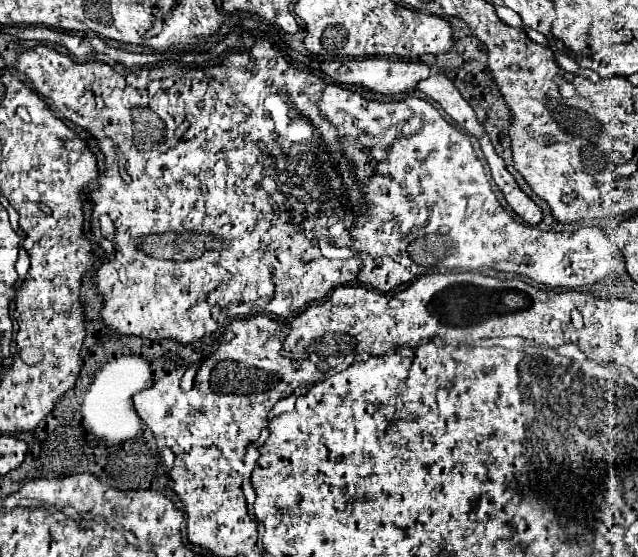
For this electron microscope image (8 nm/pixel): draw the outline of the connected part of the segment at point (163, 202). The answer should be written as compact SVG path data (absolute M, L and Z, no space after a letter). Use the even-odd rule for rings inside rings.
M256 39L250 51L232 53L226 57L222 65L208 67L206 71L192 71L190 67L176 67L176 65L114 71L104 63L82 63L82 65L74 63L70 57L44 45L38 45L22 53L18 57L16 69L30 77L34 89L42 97L48 97L54 109L62 117L92 133L98 139L100 151L106 155L108 167L104 171L104 189L96 189L90 195L94 201L92 233L106 251L104 263L94 275L94 283L98 287L98 293L104 295L104 309L102 309L104 323L122 335L136 335L152 341L174 339L186 345L200 341L204 335L222 331L224 321L228 321L230 309L244 307L250 313L288 319L294 317L300 311L300 307L310 305L314 301L322 301L334 287L340 285L358 283L350 286L369 285L369 289L390 293L386 291L403 291L424 273L433 272L474 271L498 279L518 279L518 275L522 275L552 289L580 289L582 285L592 285L598 279L606 277L622 261L618 247L610 243L608 237L598 227L584 227L574 233L552 233L552 231L540 231L538 227L522 223L514 219L510 213L506 213L504 207L498 203L496 195L492 193L484 165L476 157L468 135L450 125L442 117L442 113L434 109L430 101L418 97L406 97L402 101L390 101L390 103L366 101L362 95L352 93L342 85L332 85L322 81L318 73L308 73L292 67L276 49L272 49L272 45L266 39ZM266 117L272 117L276 129L266 129ZM276 131L282 137L290 139L292 143L294 141L298 143L298 157L274 157ZM244 173L248 175L246 179L242 179ZM100 215L110 215L110 219L114 221L116 227L114 241L104 239L100 235L100 229L96 229L96 219Z

